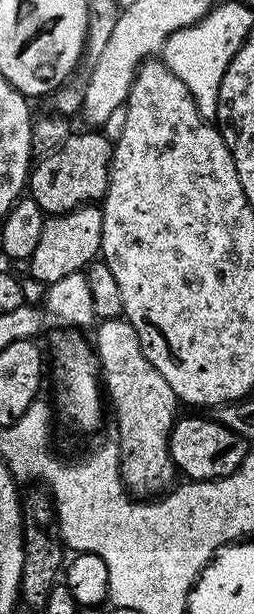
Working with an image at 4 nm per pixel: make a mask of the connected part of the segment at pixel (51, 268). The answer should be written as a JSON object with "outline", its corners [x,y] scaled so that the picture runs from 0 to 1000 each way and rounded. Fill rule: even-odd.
{"outline":[[[382,336],[299,339],[244,352],[193,352],[169,368],[169,388],[138,401],[138,414],[106,425],[110,448],[169,466],[264,453],[264,446],[335,443],[350,432],[386,422],[406,388],[406,349]]]}

